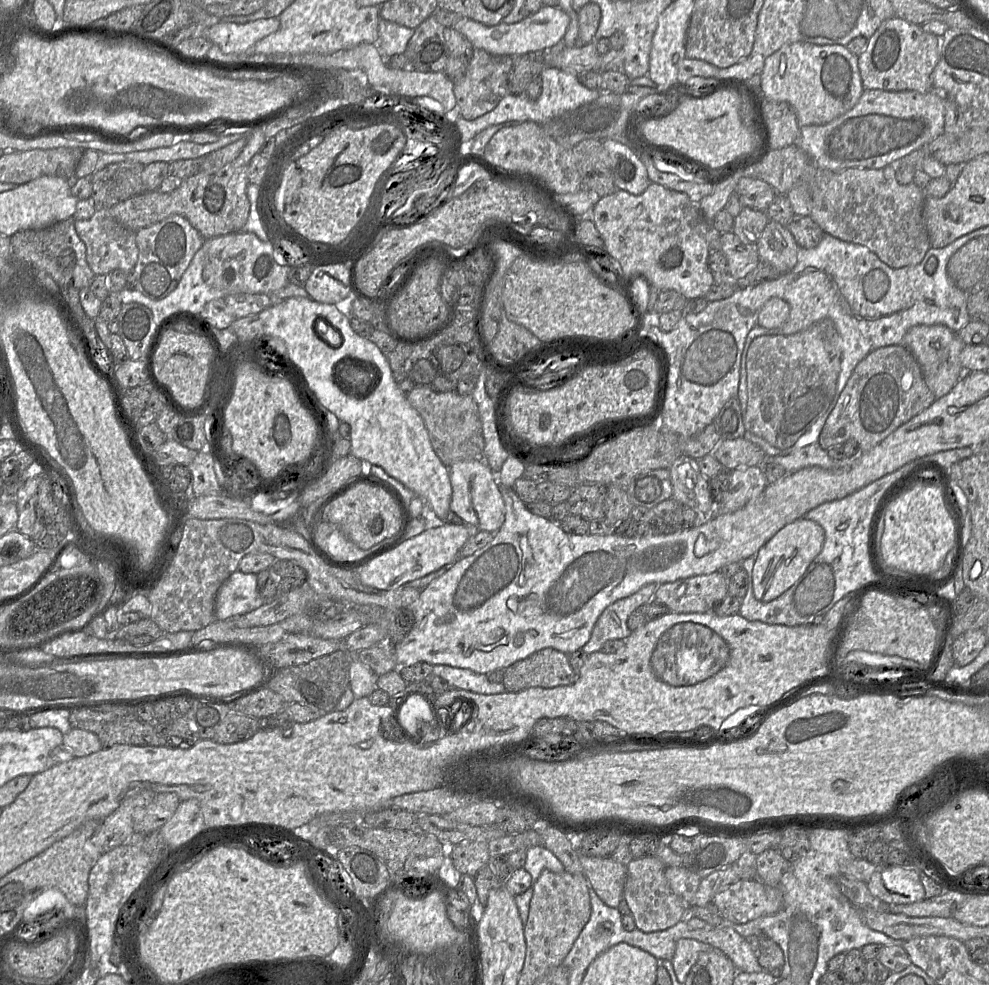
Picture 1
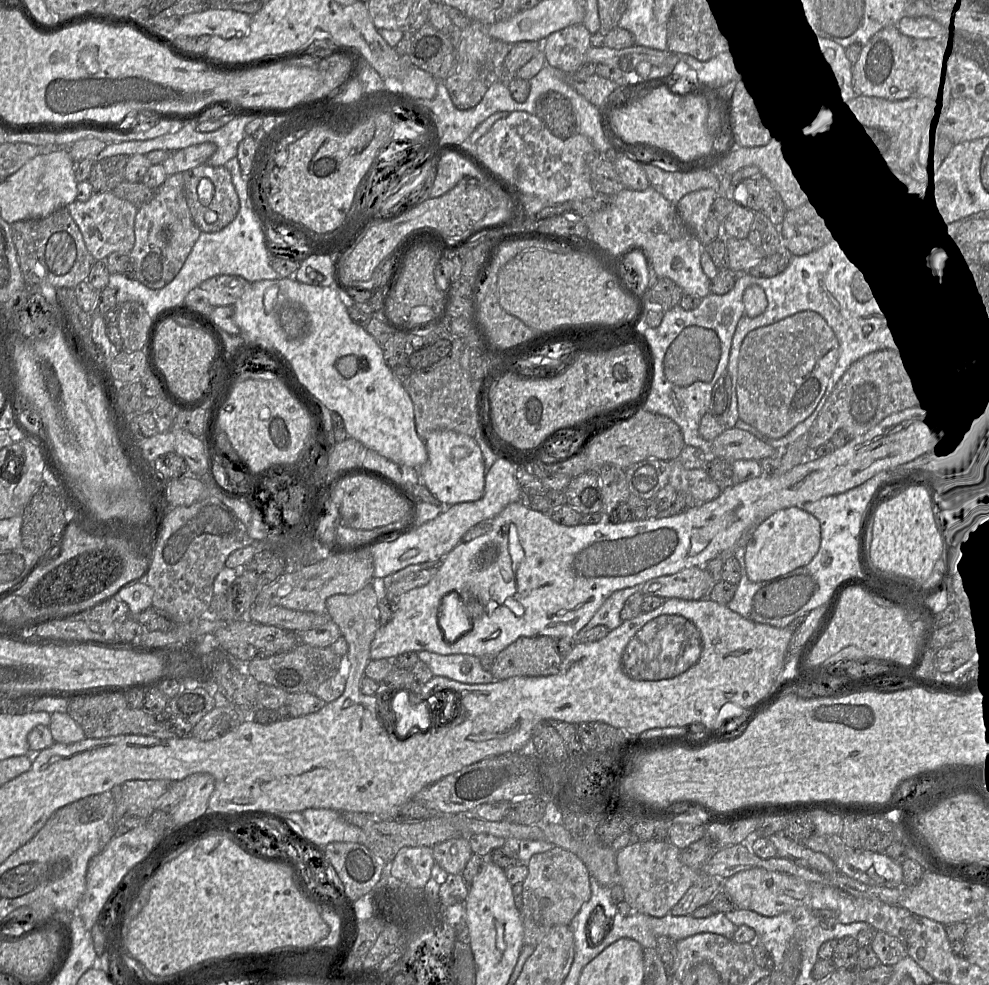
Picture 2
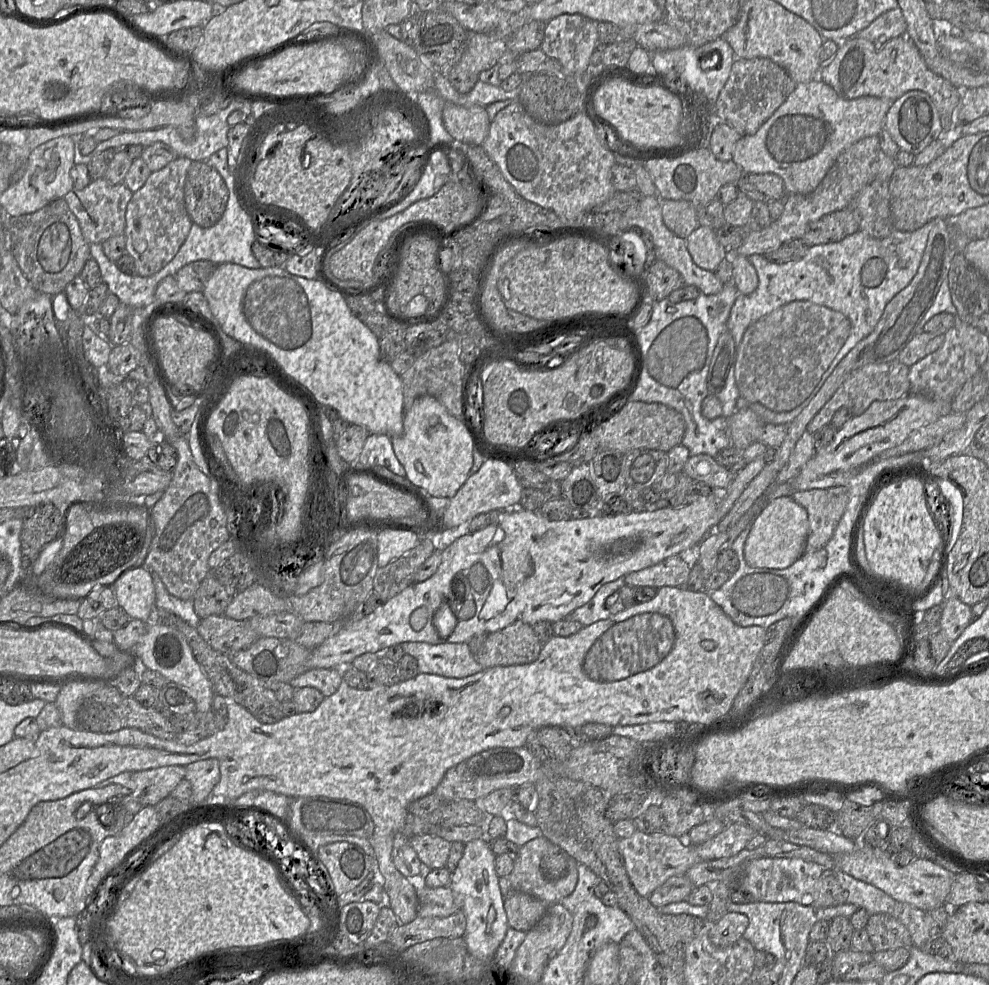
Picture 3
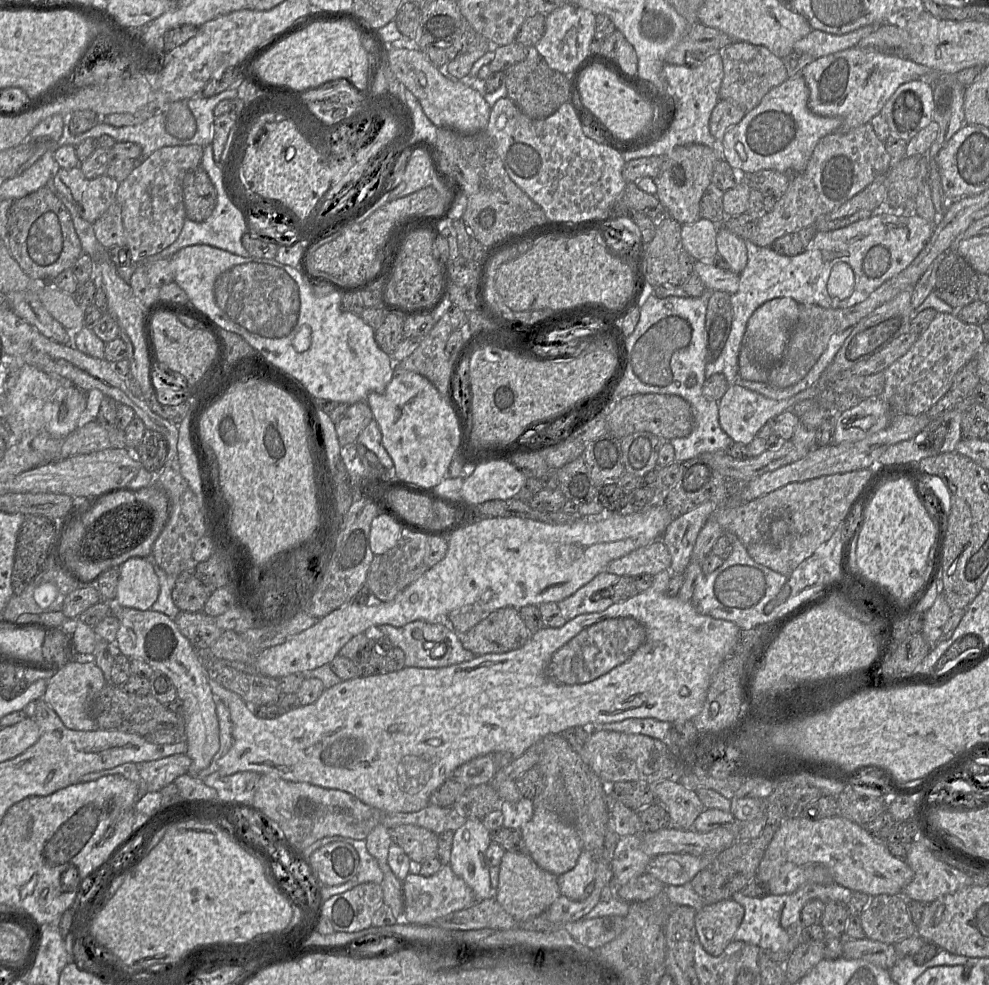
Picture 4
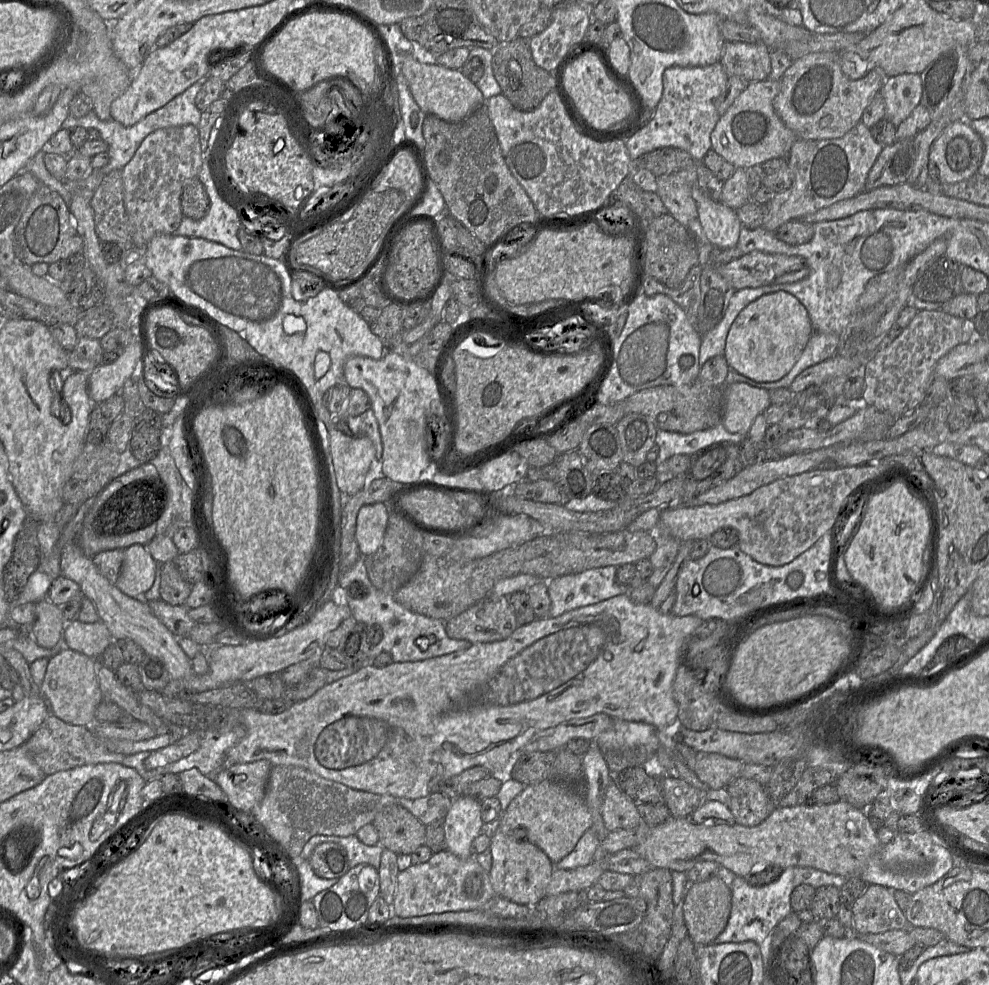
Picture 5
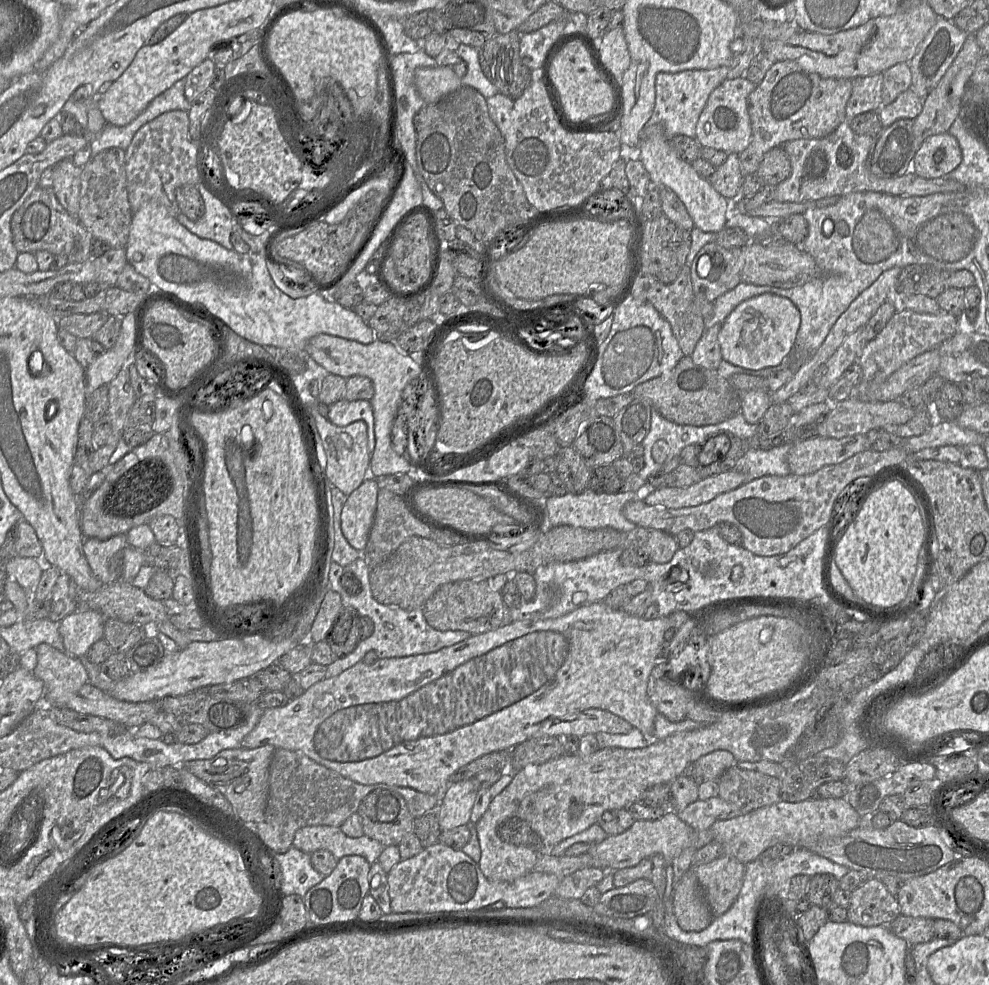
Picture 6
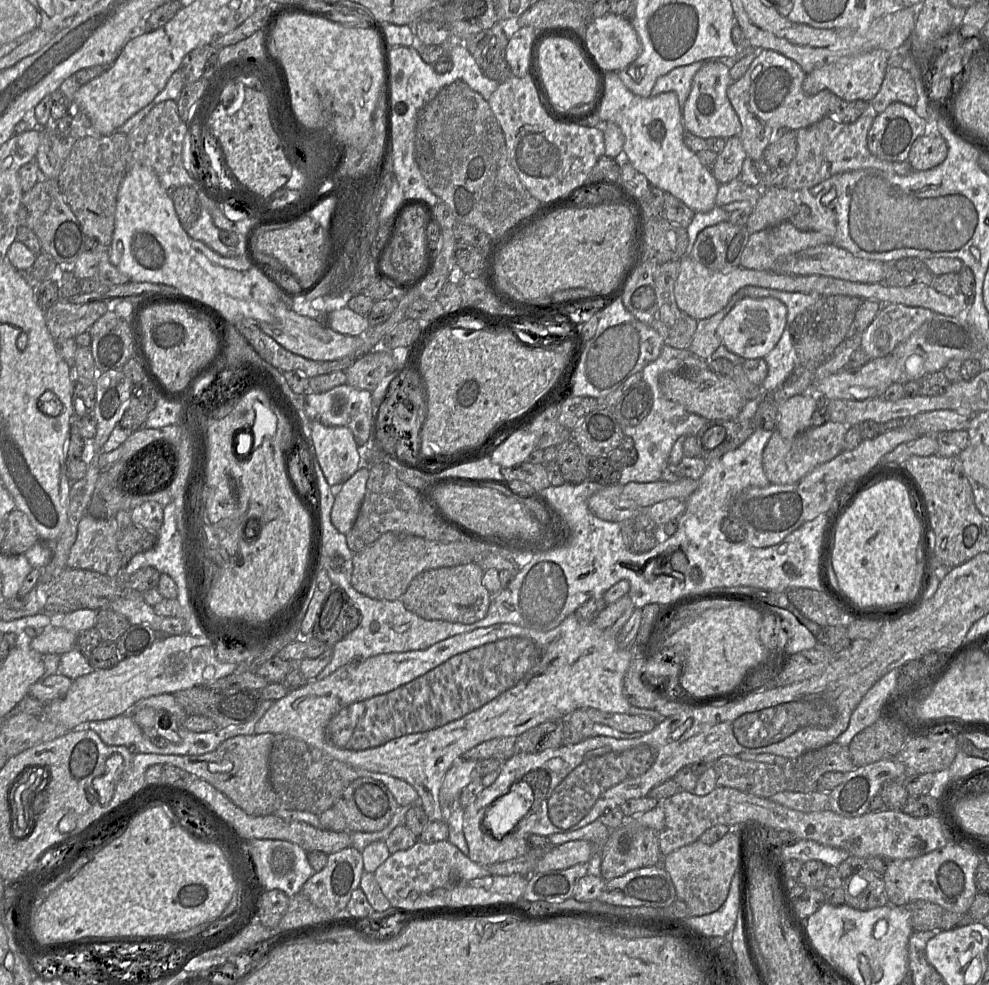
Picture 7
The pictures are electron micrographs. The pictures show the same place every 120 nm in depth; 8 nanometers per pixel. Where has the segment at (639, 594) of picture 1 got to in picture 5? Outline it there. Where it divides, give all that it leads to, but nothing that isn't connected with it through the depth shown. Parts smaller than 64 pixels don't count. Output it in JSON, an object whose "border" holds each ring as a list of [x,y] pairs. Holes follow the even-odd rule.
{"border":[[[606,566],[548,580],[546,586],[551,600],[549,617],[627,594],[634,589],[619,585],[616,572],[617,567]]]}

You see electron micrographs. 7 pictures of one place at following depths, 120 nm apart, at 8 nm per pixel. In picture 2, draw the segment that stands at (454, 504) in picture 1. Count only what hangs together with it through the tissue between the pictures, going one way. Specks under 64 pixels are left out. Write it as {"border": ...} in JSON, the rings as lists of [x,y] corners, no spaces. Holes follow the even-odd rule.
{"border":[[[433,431],[427,437],[425,445],[428,460],[419,469],[420,479],[443,505],[473,502],[483,496],[484,458],[474,437],[455,431]]]}

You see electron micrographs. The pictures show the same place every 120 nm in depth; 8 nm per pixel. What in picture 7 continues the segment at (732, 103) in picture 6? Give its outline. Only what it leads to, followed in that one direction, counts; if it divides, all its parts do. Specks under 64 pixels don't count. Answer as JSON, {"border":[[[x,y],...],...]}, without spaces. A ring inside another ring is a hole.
{"border":[[[705,60],[693,77],[689,96],[682,108],[684,129],[704,139],[740,136],[742,125],[727,96],[727,90],[733,82],[726,65],[715,60]]]}

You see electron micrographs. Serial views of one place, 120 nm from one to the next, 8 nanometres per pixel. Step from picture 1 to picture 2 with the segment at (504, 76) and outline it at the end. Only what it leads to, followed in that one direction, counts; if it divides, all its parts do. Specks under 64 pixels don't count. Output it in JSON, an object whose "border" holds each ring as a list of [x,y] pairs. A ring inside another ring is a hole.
{"border":[[[472,21],[459,32],[456,66],[444,84],[454,105],[460,110],[467,110],[480,103],[488,88],[501,81],[501,73],[511,45],[497,40],[489,34],[490,23]]]}

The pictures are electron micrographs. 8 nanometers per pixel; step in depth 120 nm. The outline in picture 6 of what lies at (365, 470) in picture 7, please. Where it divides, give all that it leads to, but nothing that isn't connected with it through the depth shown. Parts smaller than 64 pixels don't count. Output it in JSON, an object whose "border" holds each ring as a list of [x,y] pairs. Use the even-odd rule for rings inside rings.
{"border":[[[366,478],[344,503],[341,529],[352,547],[363,552],[374,521],[379,487],[375,478]]]}

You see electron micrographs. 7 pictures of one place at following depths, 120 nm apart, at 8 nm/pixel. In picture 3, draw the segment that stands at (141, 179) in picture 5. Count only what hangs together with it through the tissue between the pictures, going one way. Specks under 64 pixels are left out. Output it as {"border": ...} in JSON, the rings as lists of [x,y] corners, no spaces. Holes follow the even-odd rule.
{"border":[[[179,156],[164,168],[152,172],[144,185],[133,193],[127,205],[124,232],[126,252],[134,259],[137,275],[149,277],[159,272],[175,257],[189,234],[193,222],[186,210],[184,188],[191,163],[191,159]]]}

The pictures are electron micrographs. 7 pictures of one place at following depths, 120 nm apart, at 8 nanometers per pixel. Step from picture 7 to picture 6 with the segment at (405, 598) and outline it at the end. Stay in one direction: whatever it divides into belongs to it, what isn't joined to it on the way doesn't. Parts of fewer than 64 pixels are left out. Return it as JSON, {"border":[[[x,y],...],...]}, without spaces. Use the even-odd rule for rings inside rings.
{"border":[[[460,580],[438,588],[421,607],[427,623],[439,631],[463,630],[481,634],[508,624],[508,607],[500,591],[494,591],[488,580]]]}

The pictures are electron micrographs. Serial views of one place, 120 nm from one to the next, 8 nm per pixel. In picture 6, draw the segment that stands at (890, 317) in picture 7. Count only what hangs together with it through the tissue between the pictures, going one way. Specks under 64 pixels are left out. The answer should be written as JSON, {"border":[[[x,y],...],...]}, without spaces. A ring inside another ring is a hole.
{"border":[[[900,308],[887,323],[885,328],[863,349],[860,365],[864,381],[881,383],[889,378],[913,358],[938,347],[959,331],[959,318],[948,313],[937,314],[916,312]]]}

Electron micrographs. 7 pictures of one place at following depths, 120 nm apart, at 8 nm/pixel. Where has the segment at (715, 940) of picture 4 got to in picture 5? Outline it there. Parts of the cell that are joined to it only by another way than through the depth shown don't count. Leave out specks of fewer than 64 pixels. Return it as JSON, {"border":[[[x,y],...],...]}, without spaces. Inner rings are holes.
{"border":[[[717,875],[688,886],[683,918],[687,934],[696,945],[710,945],[723,932],[731,898],[731,889]]]}

